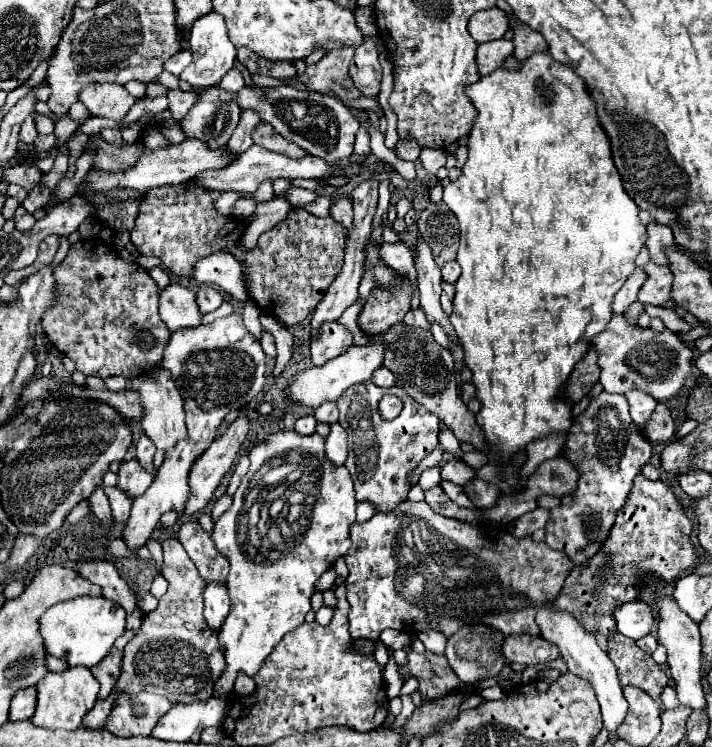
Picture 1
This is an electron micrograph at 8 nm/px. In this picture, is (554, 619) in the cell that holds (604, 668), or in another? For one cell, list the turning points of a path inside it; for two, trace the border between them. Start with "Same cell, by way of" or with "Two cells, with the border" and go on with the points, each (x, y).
Same cell, by way of (597, 668)

